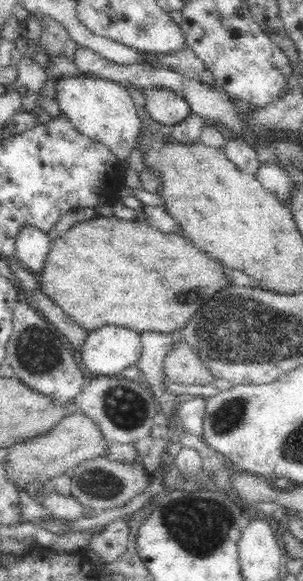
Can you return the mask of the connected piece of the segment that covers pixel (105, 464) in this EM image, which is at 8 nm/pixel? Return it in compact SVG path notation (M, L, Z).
M108 457L86 459L73 469L69 495L98 513L130 502L136 494L144 491L151 479L150 474L138 462L124 464L120 460L112 460Z

